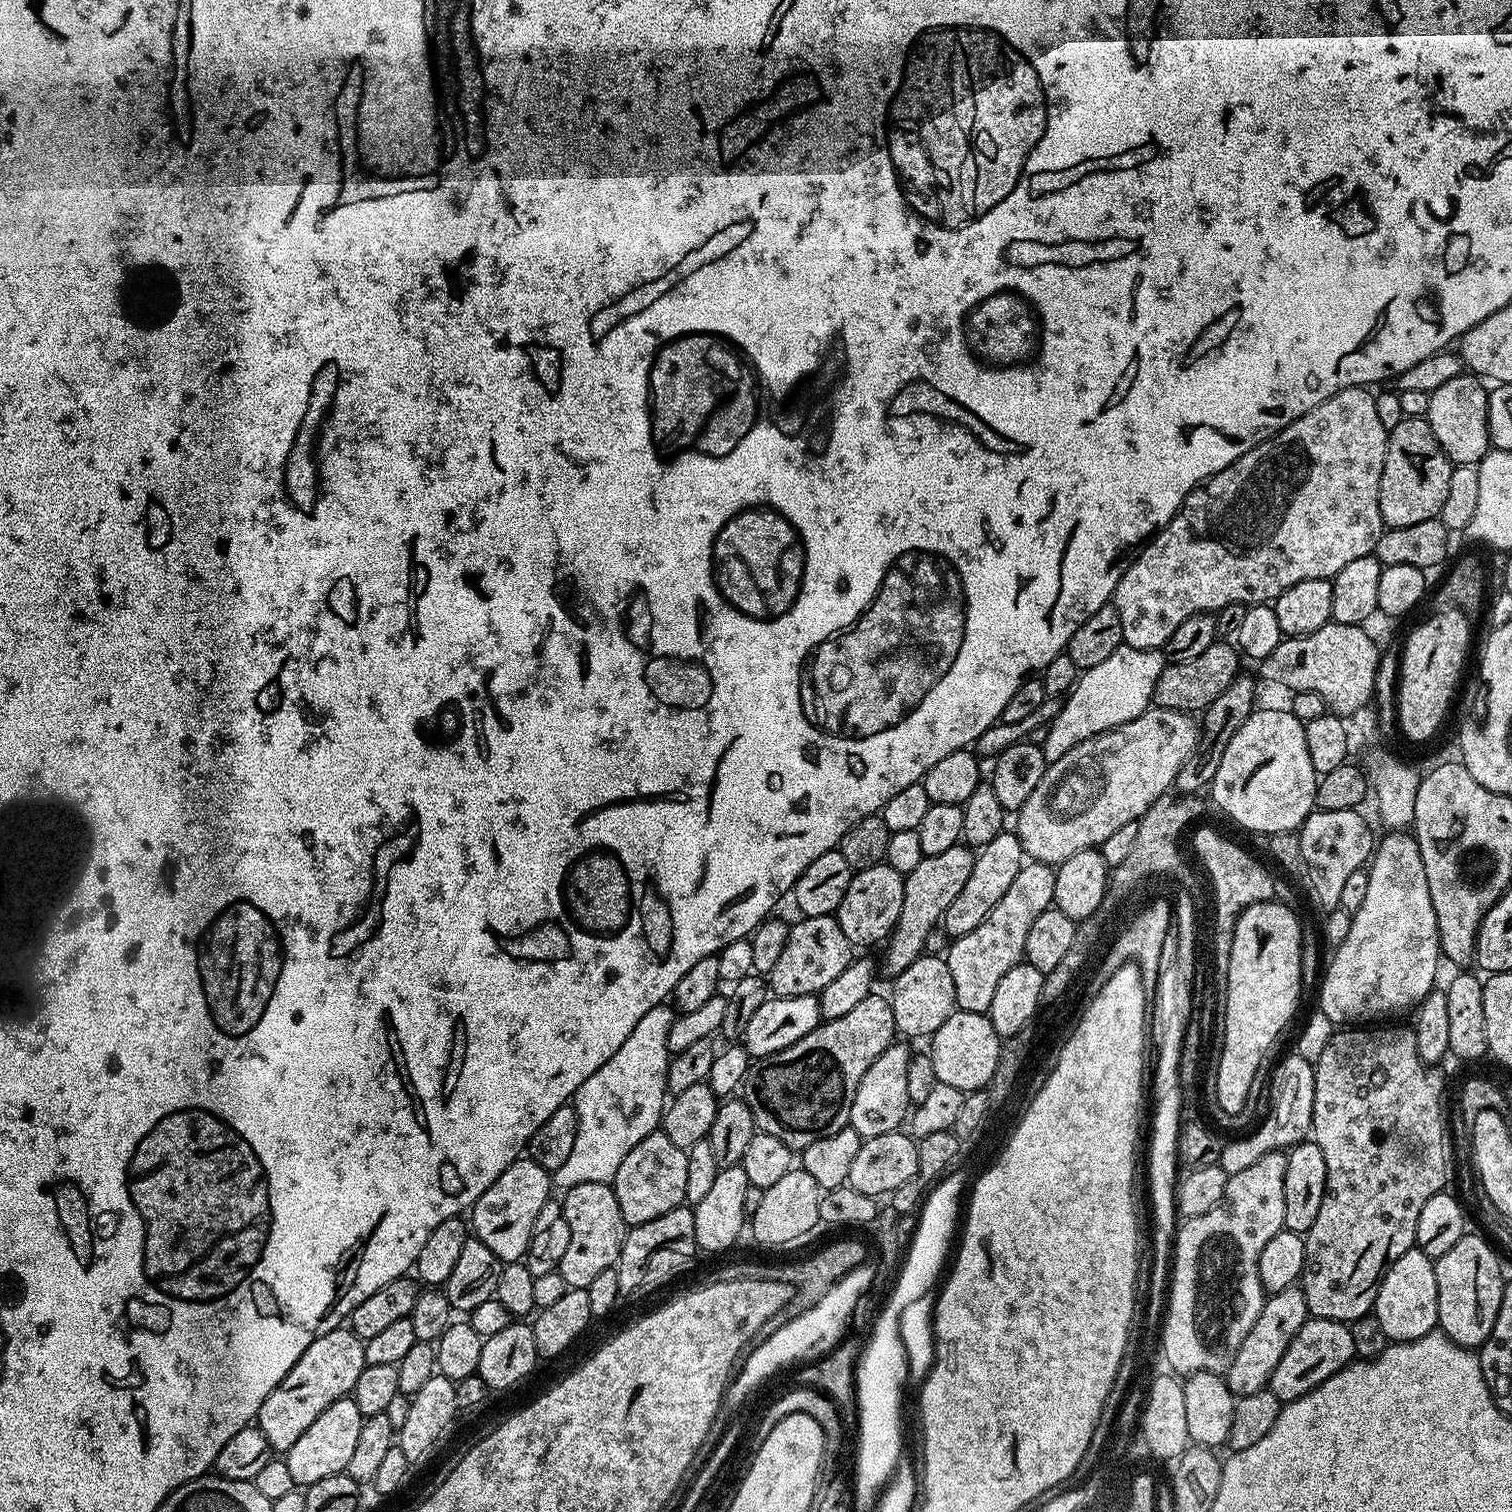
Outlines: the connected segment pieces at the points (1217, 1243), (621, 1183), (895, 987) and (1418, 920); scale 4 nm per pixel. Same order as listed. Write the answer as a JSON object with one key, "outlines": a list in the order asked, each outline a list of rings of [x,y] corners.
{"outlines":[[[[1284,1150],[1258,1158],[1254,1166],[1238,1170],[1238,1174],[1228,1177],[1226,1194],[1220,1199],[1218,1206],[1214,1206],[1214,1210],[1206,1210],[1206,1214],[1198,1214],[1198,1218],[1184,1220],[1179,1225],[1174,1239],[1174,1259],[1170,1264],[1170,1291],[1166,1296],[1166,1315],[1162,1320],[1164,1356],[1173,1368],[1169,1368],[1173,1373],[1227,1373],[1228,1367],[1234,1362],[1234,1354],[1238,1354],[1238,1346],[1246,1342],[1250,1326],[1254,1326],[1258,1314],[1262,1314],[1266,1293],[1258,1274],[1258,1258],[1262,1258],[1266,1242],[1270,1242],[1274,1234],[1285,1231],[1284,1183],[1287,1161],[1288,1153]]],[[[663,1130],[654,1131],[642,1138],[642,1142],[638,1142],[638,1146],[626,1154],[622,1166],[618,1166],[614,1181],[624,1223],[631,1226],[650,1222],[650,1218],[658,1218],[658,1214],[666,1214],[666,1210],[681,1207],[685,1203],[687,1161],[687,1151],[674,1146],[674,1142],[666,1138]]],[[[943,955],[919,956],[914,963],[906,966],[906,970],[902,970],[902,974],[895,977],[891,984],[890,999],[894,1022],[901,1037],[931,1037],[932,1033],[938,1030],[938,1026],[942,1026],[942,1022],[946,1022],[946,1018],[950,1018],[950,1014],[957,1011],[954,978],[950,978],[948,961]]],[[[1392,830],[1388,836],[1379,837],[1378,843],[1375,845],[1372,853],[1372,859],[1367,865],[1368,877],[1370,882],[1366,885],[1366,898],[1362,902],[1359,910],[1352,913],[1352,925],[1350,926],[1350,934],[1346,934],[1346,942],[1335,945],[1334,952],[1336,957],[1328,964],[1322,972],[1320,984],[1320,1004],[1319,1011],[1324,1012],[1328,1019],[1332,1020],[1336,1026],[1356,1026],[1361,1022],[1368,1022],[1371,1016],[1396,1016],[1399,1012],[1415,1009],[1416,1005],[1423,1002],[1428,992],[1433,991],[1436,980],[1436,971],[1442,965],[1442,953],[1440,950],[1440,937],[1436,934],[1436,915],[1434,914],[1434,902],[1430,902],[1430,886],[1426,882],[1426,866],[1422,866],[1422,854],[1418,850],[1418,842],[1415,835],[1408,830]]]]}

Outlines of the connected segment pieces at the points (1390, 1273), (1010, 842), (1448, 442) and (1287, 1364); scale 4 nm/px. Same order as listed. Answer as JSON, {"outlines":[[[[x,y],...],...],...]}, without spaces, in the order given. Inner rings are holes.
{"outlines":[[[[1415,1246],[1402,1254],[1382,1278],[1374,1315],[1382,1322],[1382,1330],[1392,1342],[1417,1340],[1433,1331],[1438,1324],[1438,1282],[1433,1257]]],[[[1015,831],[1000,832],[998,838],[982,845],[976,852],[974,870],[970,870],[970,878],[967,880],[966,886],[962,886],[962,894],[958,894],[958,898],[954,898],[954,902],[950,902],[950,906],[946,906],[942,928],[949,932],[949,937],[955,938],[962,934],[970,934],[970,930],[974,930],[974,926],[978,926],[978,922],[982,922],[986,918],[986,914],[990,914],[990,910],[994,910],[994,906],[998,906],[1002,894],[1006,894],[1006,890],[1010,890],[1014,877],[1018,875],[1018,870],[1022,870],[1025,863],[1024,847]]],[[[1461,374],[1458,378],[1450,378],[1438,390],[1430,393],[1430,410],[1426,417],[1430,430],[1434,430],[1434,438],[1438,438],[1440,449],[1448,455],[1453,465],[1474,464],[1479,465],[1480,459],[1490,450],[1488,438],[1488,393],[1484,388],[1485,381],[1475,374]]],[[[1310,1318],[1302,1330],[1294,1334],[1294,1342],[1286,1346],[1282,1362],[1278,1362],[1274,1374],[1270,1374],[1267,1389],[1280,1399],[1281,1405],[1289,1404],[1302,1398],[1302,1394],[1310,1394],[1310,1390],[1322,1386],[1326,1378],[1338,1374],[1347,1364],[1353,1363],[1355,1356],[1352,1330],[1345,1321]]]]}

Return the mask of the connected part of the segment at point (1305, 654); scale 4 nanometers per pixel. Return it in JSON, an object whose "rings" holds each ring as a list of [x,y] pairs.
{"rings":[[[1329,622],[1309,636],[1281,639],[1273,652],[1259,661],[1259,679],[1281,684],[1289,693],[1313,692],[1324,700],[1329,713],[1349,718],[1362,707],[1371,705],[1375,693],[1375,676],[1379,668],[1381,649],[1366,636],[1358,624]]]}

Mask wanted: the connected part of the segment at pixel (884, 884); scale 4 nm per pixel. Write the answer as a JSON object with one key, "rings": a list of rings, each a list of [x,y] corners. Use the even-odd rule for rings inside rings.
{"rings":[[[887,862],[855,873],[834,913],[836,921],[842,926],[842,934],[846,934],[854,946],[887,941],[896,928],[898,914],[902,914],[903,897],[904,876]]]}

